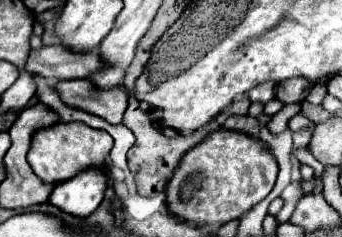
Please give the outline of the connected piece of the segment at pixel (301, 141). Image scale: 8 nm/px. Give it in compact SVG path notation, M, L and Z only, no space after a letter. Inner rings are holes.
M306 128L305 130L301 130L293 134L293 144L294 144L294 148L292 152L293 154L295 154L295 152L299 148L308 146L311 140L313 130L314 128Z

